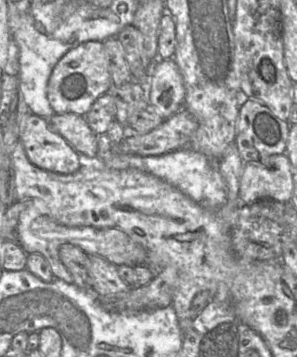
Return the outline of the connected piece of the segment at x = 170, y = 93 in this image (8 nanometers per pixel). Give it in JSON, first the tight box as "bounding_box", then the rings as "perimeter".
{"bounding_box":[148,60,185,119],"perimeter":[[[161,60],[148,82],[149,103],[164,119],[180,111],[185,99],[185,86],[175,61]]]}

